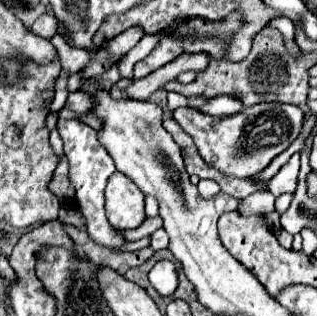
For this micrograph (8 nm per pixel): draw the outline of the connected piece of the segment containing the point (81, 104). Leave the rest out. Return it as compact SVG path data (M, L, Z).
M77 91L77 93L71 93L69 99L67 99L67 109L75 111L75 113L87 113L89 109L93 109L93 97Z

